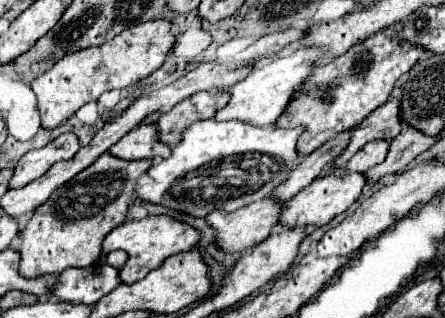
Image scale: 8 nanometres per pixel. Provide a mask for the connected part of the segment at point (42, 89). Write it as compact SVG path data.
M156 19L138 23L104 45L88 47L78 53L66 55L52 69L32 81L32 91L38 99L42 127L56 129L60 123L70 119L82 105L96 101L104 91L124 89L138 83L142 77L160 69L174 43L176 37L172 35L172 23Z

